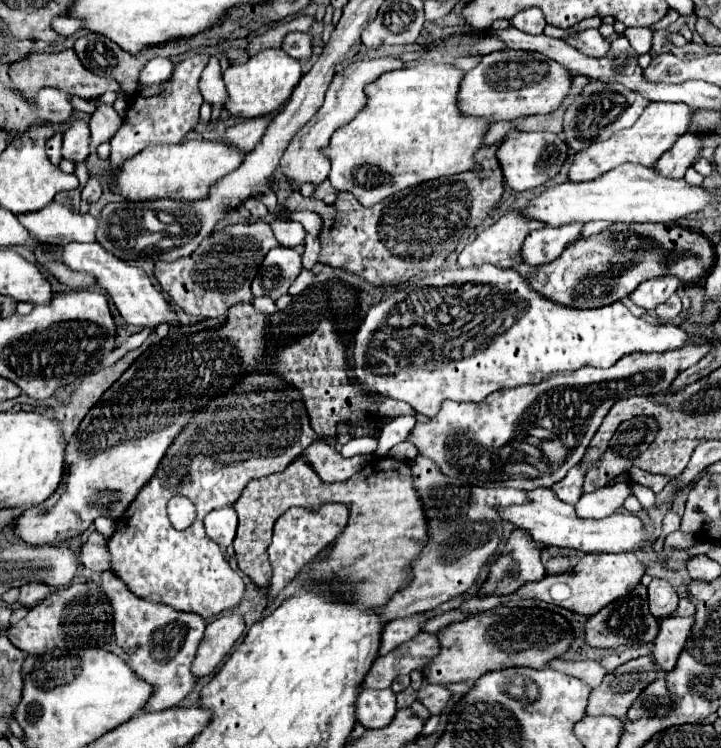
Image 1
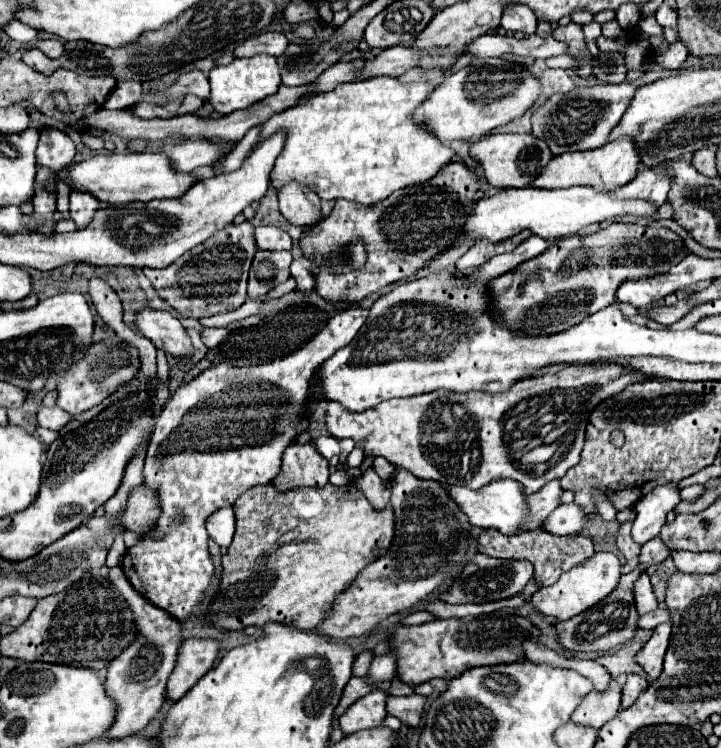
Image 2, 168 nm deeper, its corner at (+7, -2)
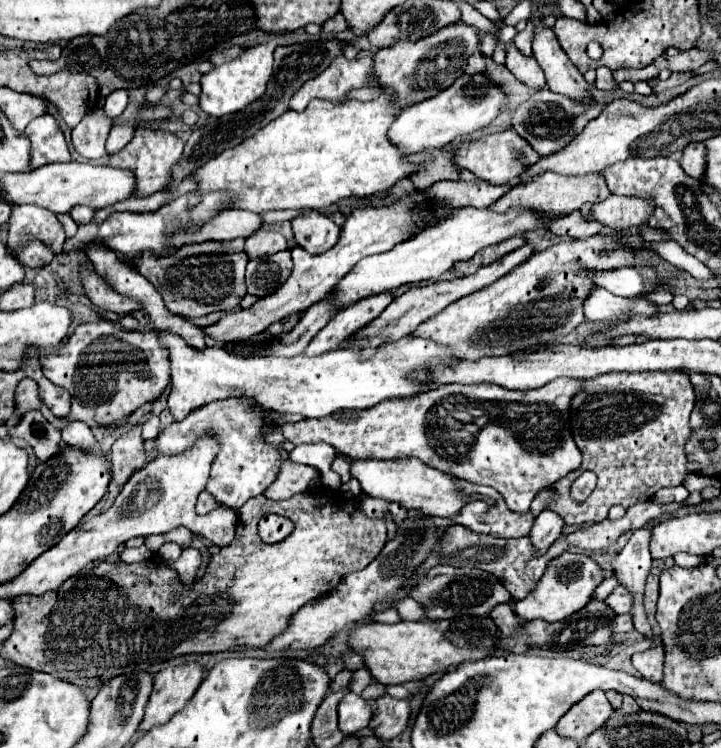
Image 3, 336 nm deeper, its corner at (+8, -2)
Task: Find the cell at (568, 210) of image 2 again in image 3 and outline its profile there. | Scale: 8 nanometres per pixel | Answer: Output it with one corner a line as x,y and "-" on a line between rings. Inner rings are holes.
462,208
448,220
422,230
418,236
402,244
396,244
396,248
384,254
370,256
368,260
360,260
360,264
356,264
352,272
346,274
344,280
340,280
336,288
330,292
330,296
334,296
332,298
334,308
338,308
340,312
348,308
350,304
356,304
362,298
382,294
404,284
414,284
422,280
438,280
446,270
454,266
454,262
470,260
478,250
486,246
494,246
500,240
506,240
510,236
526,234
530,230
546,230
546,228
548,228
548,222
530,210
512,208
506,214
496,214
490,208
482,208
482,210

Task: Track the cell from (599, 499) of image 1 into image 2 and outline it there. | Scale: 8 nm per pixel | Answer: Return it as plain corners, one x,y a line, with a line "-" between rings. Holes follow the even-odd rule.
577,502
561,504
549,518
547,518
547,532
559,534
559,536
575,536
581,534
581,530
587,526
587,514
583,506

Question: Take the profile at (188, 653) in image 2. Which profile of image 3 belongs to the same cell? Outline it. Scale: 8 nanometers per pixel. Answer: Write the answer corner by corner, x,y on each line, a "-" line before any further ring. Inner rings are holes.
194,662
160,670
154,676
154,688
146,704
140,730
148,732
154,726
166,724
194,696
202,678
204,670

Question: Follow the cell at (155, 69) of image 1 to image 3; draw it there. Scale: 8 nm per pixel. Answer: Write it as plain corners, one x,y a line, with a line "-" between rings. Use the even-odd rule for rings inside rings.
114,90
104,100
104,116
110,120
118,118
126,110
126,104
128,104
128,92
126,90

